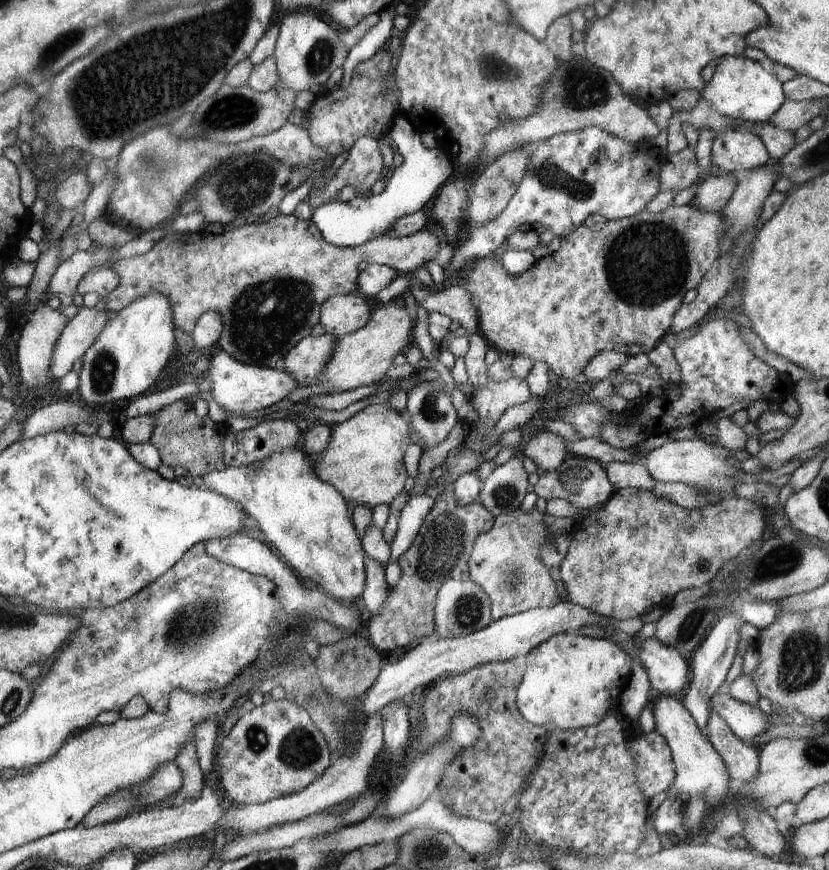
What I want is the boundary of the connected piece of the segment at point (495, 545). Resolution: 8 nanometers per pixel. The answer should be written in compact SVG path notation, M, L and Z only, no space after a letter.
M534 507L530 512L518 508L494 517L492 528L476 538L468 560L468 578L488 595L493 621L530 609L552 608L563 599L555 574L540 560L540 546L546 545L548 535L544 515Z

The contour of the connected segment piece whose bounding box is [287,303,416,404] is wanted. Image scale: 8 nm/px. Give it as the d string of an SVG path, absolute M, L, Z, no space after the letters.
M396 303L381 305L371 313L366 326L356 332L337 337L336 348L326 364L326 370L318 376L316 384L296 388L287 402L308 402L314 396L326 396L333 392L348 392L366 384L378 385L387 378L386 371L393 365L397 354L405 352L413 342L416 318L411 303L400 307Z

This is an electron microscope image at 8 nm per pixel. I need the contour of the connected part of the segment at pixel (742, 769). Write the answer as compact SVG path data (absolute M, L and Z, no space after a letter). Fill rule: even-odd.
M710 704L707 737L724 761L733 781L752 782L752 778L756 778L760 762L758 749L752 745L744 744L728 728L724 718L718 712L714 712L712 704Z

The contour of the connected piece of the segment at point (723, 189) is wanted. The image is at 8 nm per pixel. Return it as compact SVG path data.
M733 173L709 176L701 182L701 186L698 186L692 206L718 214L732 198L732 192L736 185L737 177Z

